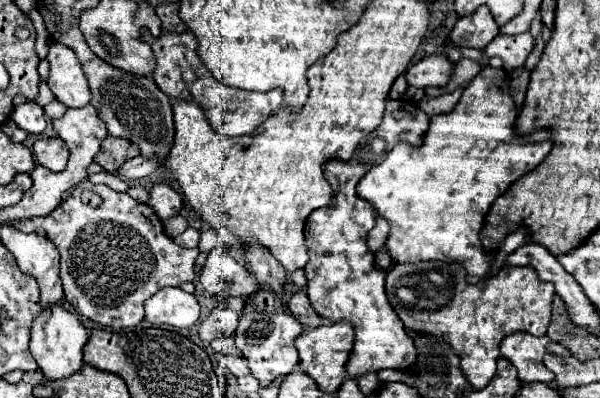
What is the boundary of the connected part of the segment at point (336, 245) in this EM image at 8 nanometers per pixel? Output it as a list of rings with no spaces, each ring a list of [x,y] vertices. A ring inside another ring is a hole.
[[[330,160],[324,168],[324,176],[334,190],[334,200],[330,206],[314,210],[306,224],[304,234],[310,254],[304,266],[308,278],[306,294],[318,316],[330,322],[350,322],[354,326],[354,348],[346,362],[348,376],[358,378],[366,372],[386,368],[410,368],[416,362],[414,342],[402,328],[402,320],[392,312],[384,292],[386,274],[374,268],[374,254],[366,246],[366,236],[376,224],[376,212],[356,194],[360,176],[354,176],[350,162],[340,160]]]

